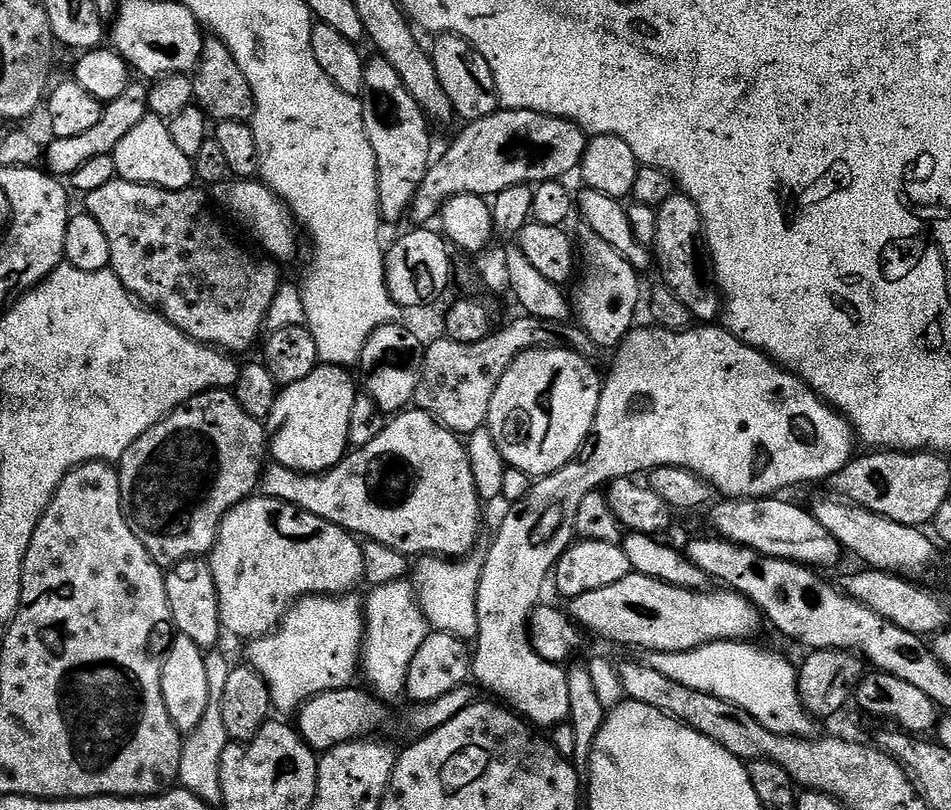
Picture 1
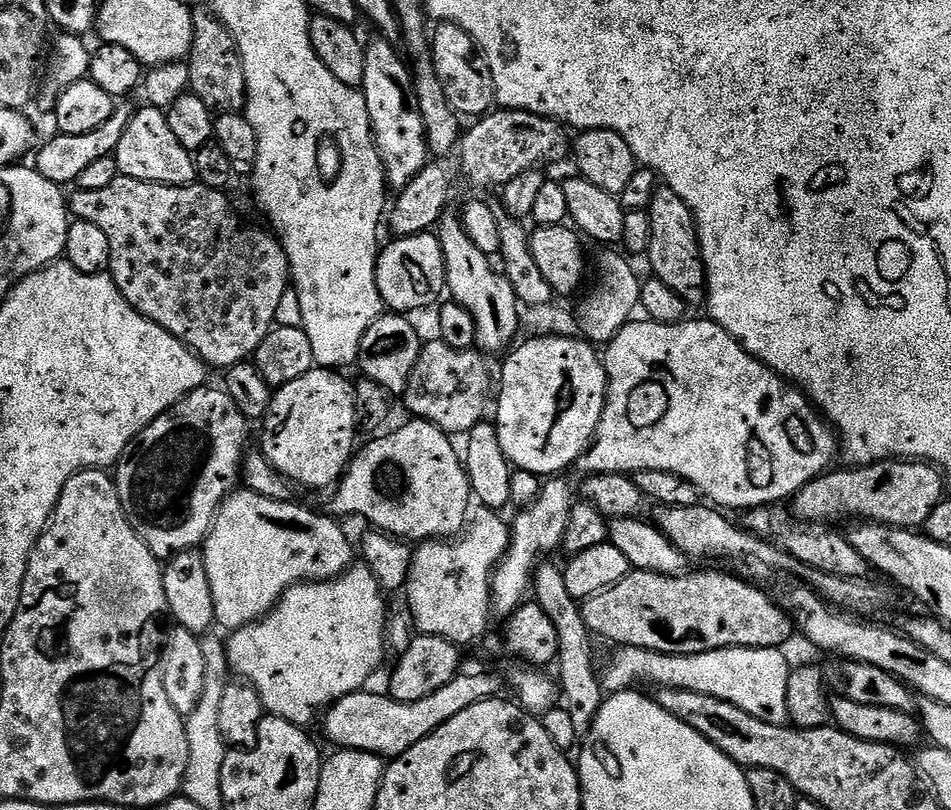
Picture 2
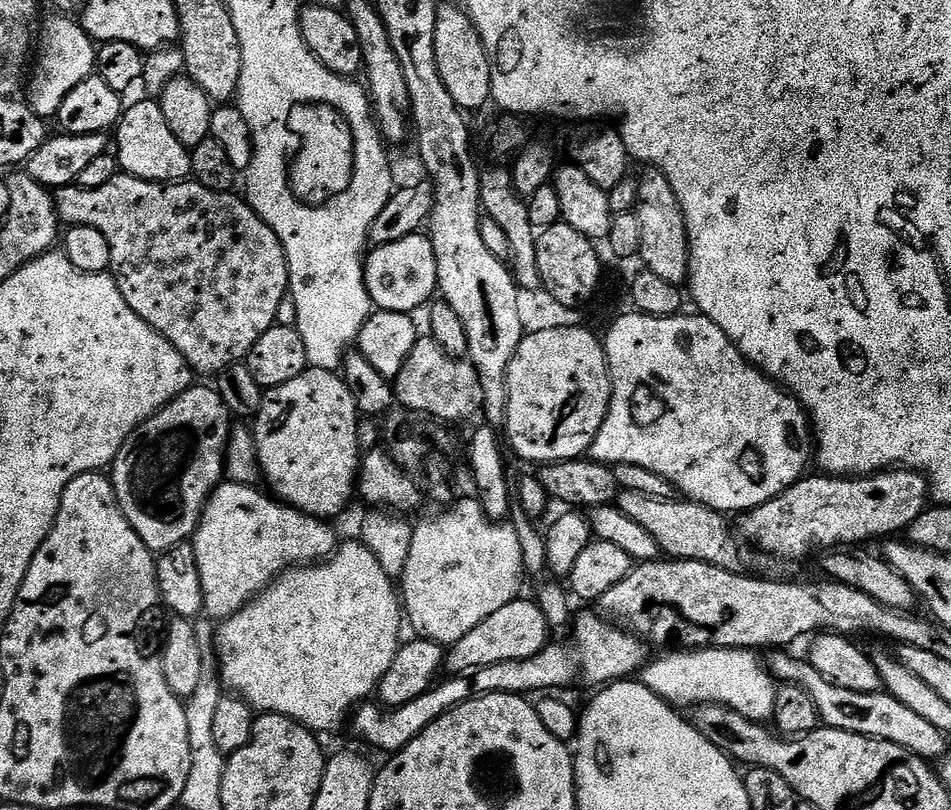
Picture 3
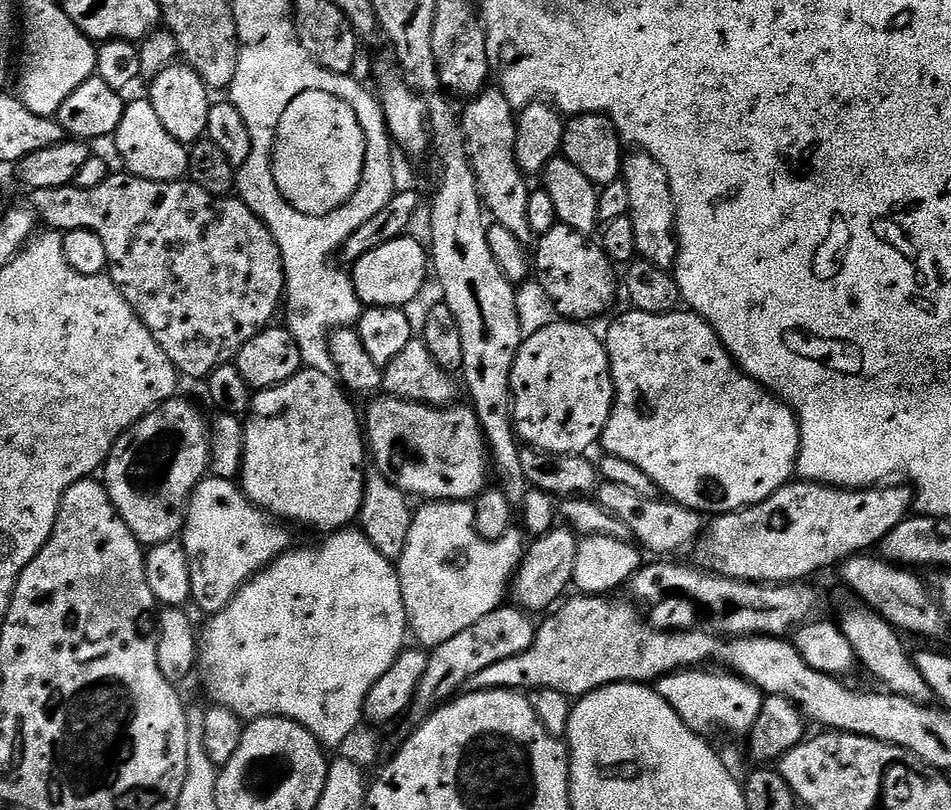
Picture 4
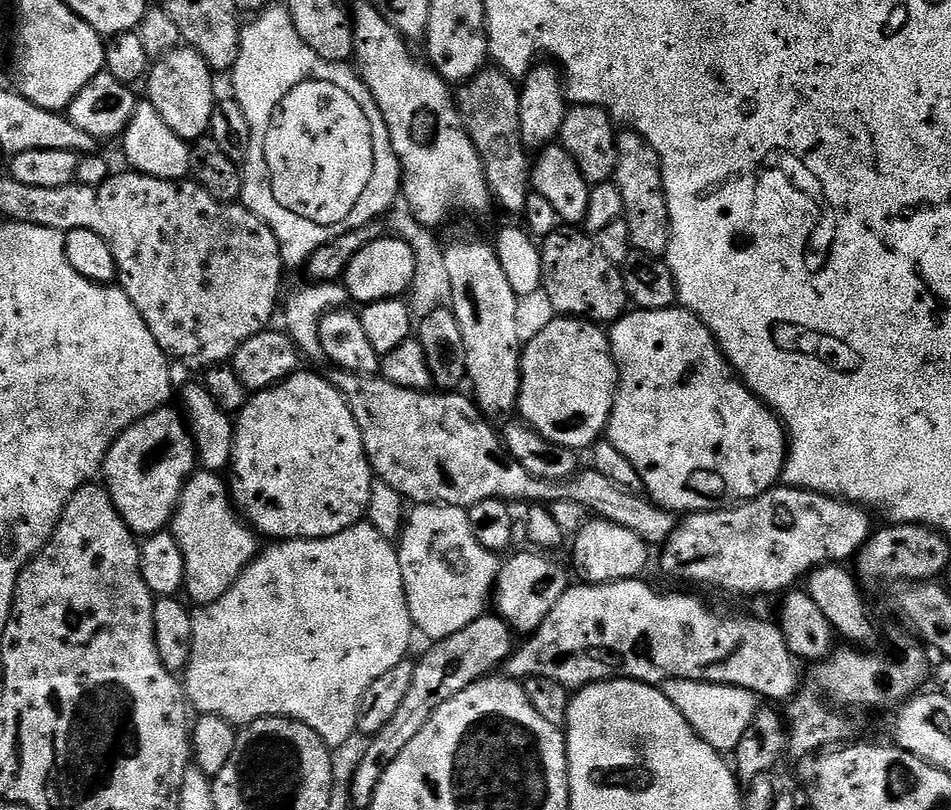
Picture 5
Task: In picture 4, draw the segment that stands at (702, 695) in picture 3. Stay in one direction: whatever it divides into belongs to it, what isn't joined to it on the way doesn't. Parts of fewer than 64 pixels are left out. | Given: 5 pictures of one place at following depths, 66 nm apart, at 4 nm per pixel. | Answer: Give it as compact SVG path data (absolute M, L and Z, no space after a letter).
M689 668L660 677L654 687L661 698L675 710L678 718L682 718L686 726L701 734L708 734L711 728L725 728L728 732L741 734L751 732L764 701L759 688L727 670Z

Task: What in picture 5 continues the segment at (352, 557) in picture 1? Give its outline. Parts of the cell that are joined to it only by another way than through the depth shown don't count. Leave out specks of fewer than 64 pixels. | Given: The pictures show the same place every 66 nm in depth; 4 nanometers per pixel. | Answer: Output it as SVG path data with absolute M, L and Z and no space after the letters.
M218 472L192 473L184 484L170 531L178 546L182 546L182 558L186 558L183 591L186 596L188 592L187 599L196 606L218 602L258 555L257 533L242 519L225 477Z

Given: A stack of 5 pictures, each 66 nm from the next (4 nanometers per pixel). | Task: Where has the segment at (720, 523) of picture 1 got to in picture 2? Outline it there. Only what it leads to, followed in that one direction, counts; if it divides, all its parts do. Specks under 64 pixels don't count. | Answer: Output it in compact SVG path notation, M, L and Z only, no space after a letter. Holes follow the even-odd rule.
M776 506L767 508L754 508L743 513L743 527L755 536L761 536L780 545L784 551L794 558L806 562L814 570L822 570L822 574L838 574L838 578L865 578L870 569L866 558L850 546L847 535L842 531L835 532L835 527L824 522L797 522L795 519L784 520ZM796 523L796 524L795 524Z

